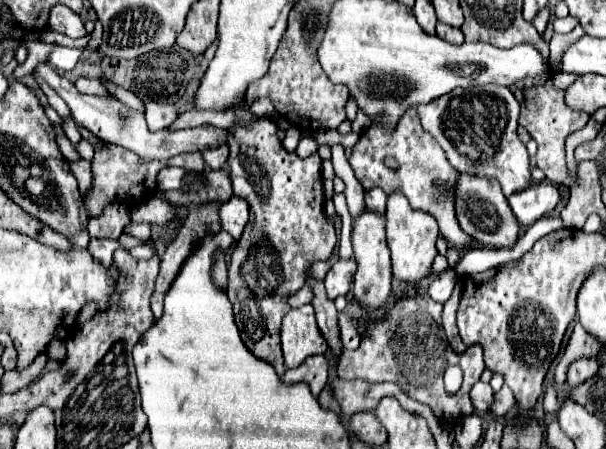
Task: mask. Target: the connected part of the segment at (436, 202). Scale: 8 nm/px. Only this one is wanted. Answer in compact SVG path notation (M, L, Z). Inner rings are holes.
M408 108L392 132L386 130L380 122L372 122L360 134L360 140L352 148L350 166L356 174L356 178L360 180L360 184L364 186L364 190L370 190L374 186L380 186L386 194L400 190L400 192L404 192L404 196L408 198L408 202L414 210L432 214L440 226L440 234L456 250L470 248L476 242L472 236L468 236L460 228L458 218L456 218L454 196L456 196L456 182L458 182L460 172L444 158L444 152L440 150L440 146L422 130L416 110ZM386 156L390 156L398 162L396 170L388 168L384 164Z

